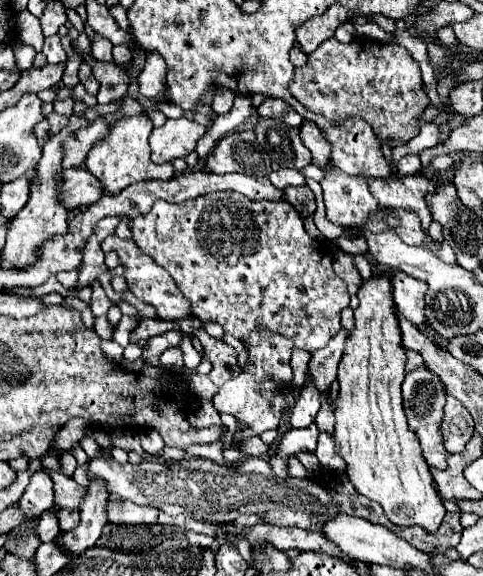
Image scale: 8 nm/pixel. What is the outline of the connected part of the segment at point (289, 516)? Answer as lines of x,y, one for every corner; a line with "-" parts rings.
245,457
231,465
219,465
209,459
189,459
173,463
141,461
139,465
119,465
117,461
91,459
89,479
95,475
107,481
109,491
115,497
129,499
139,505
157,507
169,515
189,515
211,525
225,521
223,511
267,511
267,523
273,525
297,525
301,529
321,527
329,517
337,513
331,505
329,493
309,479
277,479
267,461
261,457

